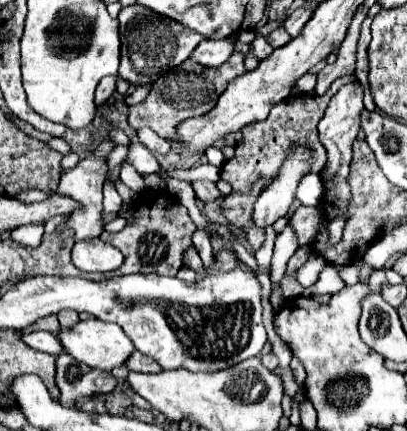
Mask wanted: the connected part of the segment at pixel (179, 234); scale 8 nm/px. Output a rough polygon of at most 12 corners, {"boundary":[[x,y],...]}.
{"boundary":[[144,189],[134,221],[102,239],[124,263],[110,275],[174,277],[192,245],[188,209]]}

